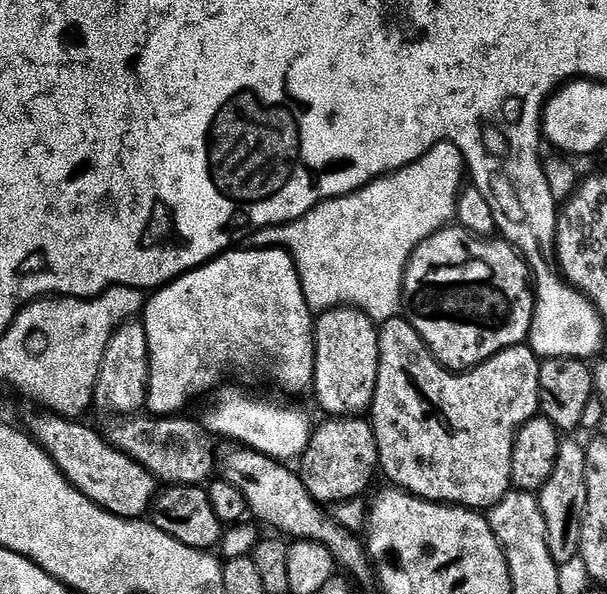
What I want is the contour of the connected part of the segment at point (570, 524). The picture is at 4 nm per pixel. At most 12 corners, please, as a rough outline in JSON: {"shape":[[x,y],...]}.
{"shape":[[564,438],[538,499],[558,566],[580,554],[585,445]]}

